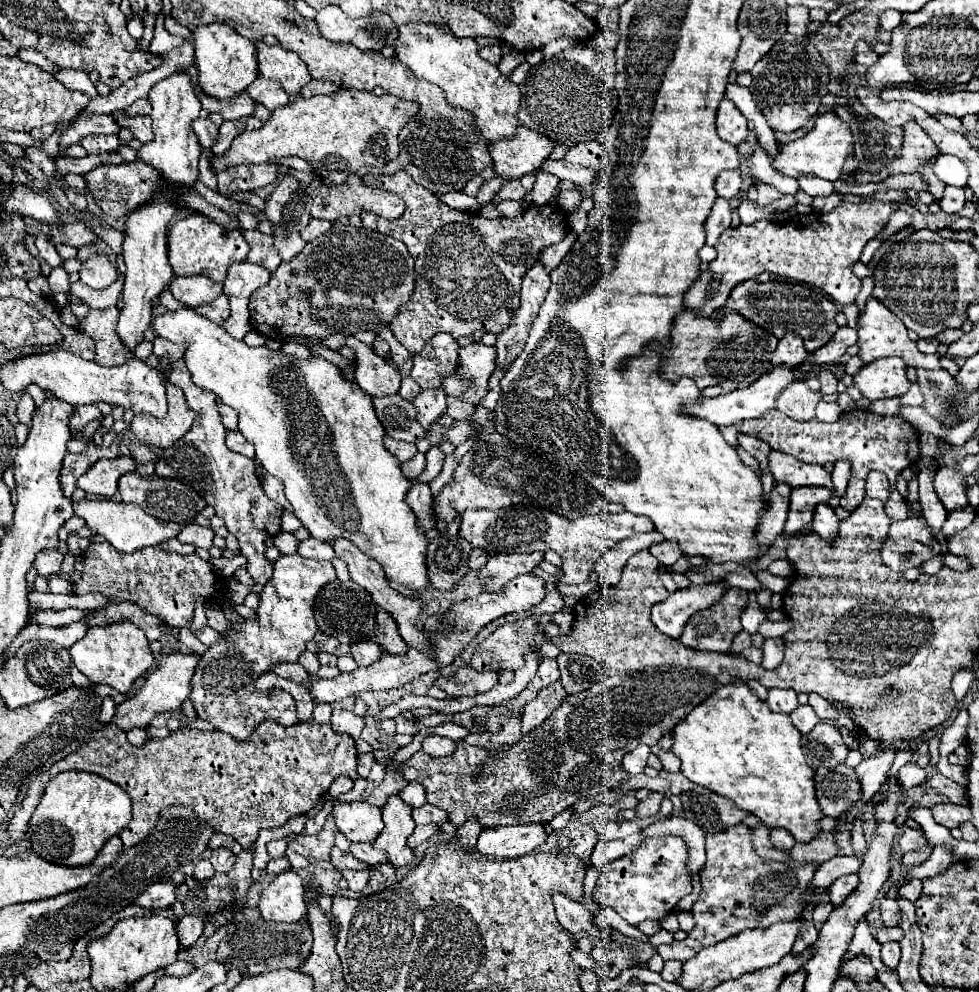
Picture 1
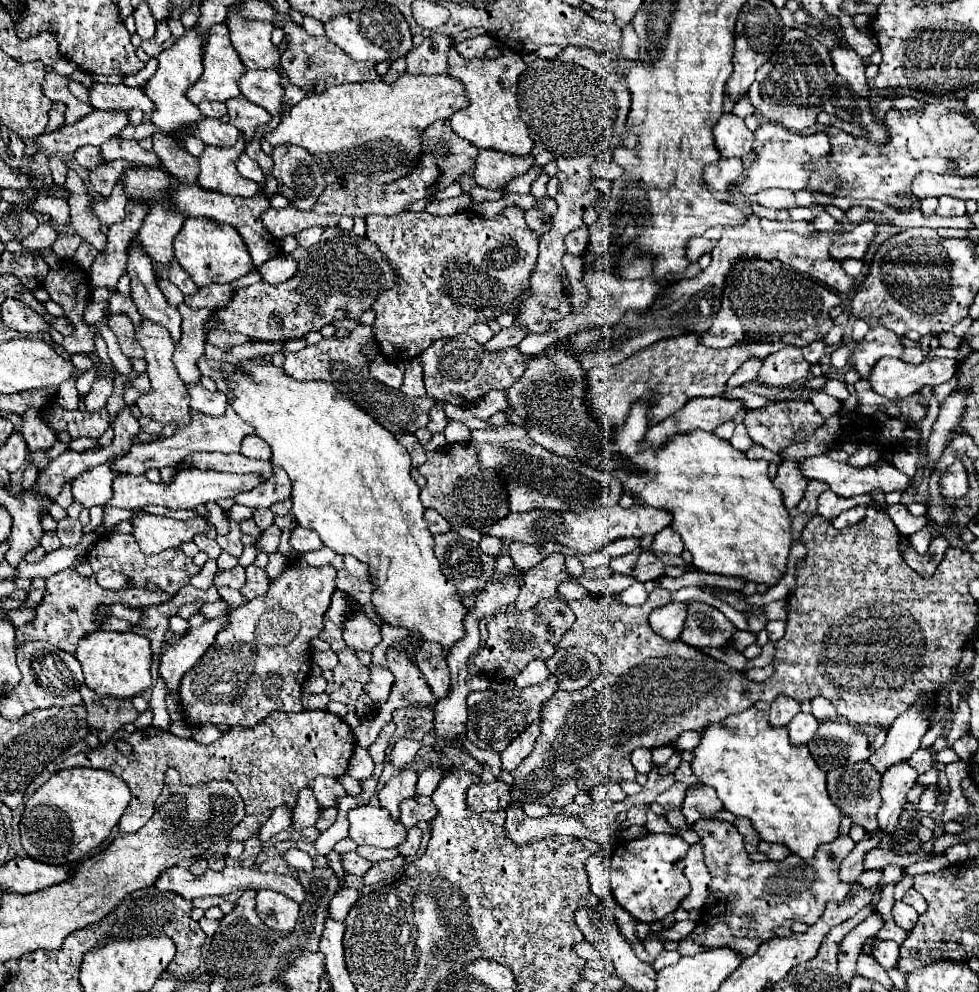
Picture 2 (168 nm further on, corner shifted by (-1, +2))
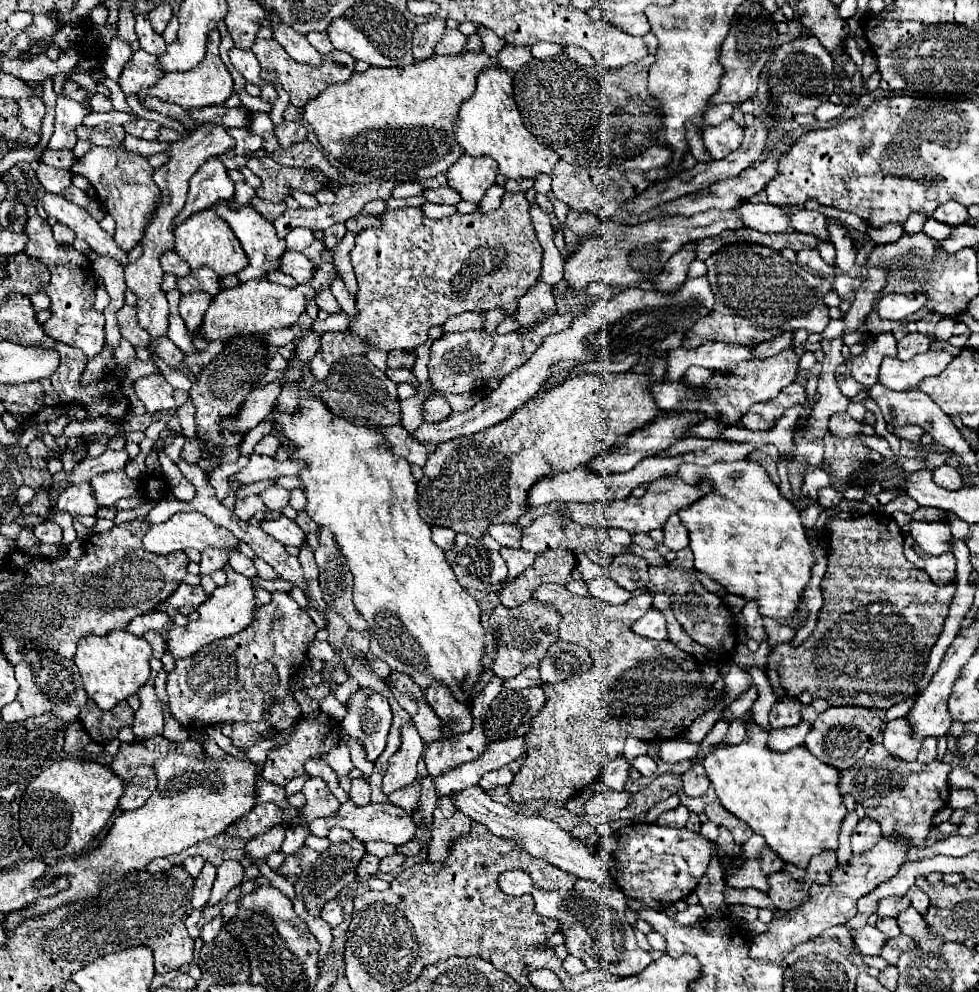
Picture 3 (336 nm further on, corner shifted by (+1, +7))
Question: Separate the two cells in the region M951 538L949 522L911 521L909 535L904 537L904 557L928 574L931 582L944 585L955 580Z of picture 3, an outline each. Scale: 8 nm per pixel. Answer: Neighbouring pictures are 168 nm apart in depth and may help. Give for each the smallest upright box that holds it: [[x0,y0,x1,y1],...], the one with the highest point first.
[[910,521,952,556],[903,535,956,585]]

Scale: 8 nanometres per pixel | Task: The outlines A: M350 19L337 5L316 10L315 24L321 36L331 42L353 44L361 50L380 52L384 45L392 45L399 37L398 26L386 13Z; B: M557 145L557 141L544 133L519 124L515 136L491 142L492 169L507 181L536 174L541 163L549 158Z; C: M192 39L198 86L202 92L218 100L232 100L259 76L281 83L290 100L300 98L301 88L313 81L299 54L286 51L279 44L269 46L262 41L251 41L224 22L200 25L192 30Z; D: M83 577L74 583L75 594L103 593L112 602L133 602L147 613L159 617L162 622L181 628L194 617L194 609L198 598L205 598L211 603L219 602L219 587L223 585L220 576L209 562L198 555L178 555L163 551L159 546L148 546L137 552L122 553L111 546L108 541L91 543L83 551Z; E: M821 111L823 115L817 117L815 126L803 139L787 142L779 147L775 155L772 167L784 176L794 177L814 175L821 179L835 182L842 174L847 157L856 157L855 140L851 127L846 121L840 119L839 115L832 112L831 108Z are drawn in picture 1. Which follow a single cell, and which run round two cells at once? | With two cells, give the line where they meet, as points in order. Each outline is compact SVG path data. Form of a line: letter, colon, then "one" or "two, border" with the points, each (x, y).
A: one
B: one
C: two, border (256, 42), (255, 53), (257, 69), (260, 75)
D: one
E: one

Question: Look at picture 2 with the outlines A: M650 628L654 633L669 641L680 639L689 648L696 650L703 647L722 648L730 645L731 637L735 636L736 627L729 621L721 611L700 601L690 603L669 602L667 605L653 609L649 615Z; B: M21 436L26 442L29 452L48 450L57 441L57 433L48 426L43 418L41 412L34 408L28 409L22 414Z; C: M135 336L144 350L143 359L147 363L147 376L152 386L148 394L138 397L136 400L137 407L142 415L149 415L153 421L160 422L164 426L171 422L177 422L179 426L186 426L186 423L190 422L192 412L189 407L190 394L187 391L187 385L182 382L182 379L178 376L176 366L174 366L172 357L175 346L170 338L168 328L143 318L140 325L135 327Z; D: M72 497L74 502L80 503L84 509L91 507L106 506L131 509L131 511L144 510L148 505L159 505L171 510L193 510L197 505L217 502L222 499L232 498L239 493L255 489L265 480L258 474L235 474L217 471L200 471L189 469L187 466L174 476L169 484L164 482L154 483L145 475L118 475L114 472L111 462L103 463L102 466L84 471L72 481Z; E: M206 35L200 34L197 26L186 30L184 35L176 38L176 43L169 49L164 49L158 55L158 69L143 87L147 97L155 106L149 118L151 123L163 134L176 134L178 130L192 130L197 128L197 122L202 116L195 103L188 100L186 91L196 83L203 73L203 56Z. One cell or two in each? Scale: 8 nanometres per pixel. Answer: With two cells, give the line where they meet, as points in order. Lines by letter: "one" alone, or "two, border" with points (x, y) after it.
A: two, border (687, 603), (684, 621), (679, 638)
B: one
C: one
D: two, border (118, 475), (111, 483), (111, 494), (106, 504)
E: one

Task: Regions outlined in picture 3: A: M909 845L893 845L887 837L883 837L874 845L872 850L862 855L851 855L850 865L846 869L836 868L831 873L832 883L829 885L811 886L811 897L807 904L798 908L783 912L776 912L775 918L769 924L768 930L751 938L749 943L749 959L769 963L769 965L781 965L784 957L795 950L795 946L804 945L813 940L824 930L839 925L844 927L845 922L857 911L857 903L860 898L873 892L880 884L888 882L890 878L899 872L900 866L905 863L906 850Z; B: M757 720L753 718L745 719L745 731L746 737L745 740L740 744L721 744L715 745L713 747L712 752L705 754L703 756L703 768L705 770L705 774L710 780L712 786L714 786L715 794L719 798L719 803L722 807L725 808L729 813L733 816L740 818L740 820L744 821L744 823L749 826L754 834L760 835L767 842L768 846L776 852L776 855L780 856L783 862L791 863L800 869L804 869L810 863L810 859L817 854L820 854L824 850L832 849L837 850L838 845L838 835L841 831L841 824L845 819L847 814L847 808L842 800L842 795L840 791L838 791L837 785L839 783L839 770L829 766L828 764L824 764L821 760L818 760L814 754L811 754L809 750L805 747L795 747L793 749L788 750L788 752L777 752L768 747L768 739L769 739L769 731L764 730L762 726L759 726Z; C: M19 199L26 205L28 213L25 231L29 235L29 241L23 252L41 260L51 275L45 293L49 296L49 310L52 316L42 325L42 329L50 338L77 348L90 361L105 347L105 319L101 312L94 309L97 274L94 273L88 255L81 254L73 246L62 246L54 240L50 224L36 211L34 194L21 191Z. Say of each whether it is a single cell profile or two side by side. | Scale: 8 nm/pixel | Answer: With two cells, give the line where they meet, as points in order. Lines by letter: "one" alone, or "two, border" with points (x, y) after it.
A: one
B: one
C: one

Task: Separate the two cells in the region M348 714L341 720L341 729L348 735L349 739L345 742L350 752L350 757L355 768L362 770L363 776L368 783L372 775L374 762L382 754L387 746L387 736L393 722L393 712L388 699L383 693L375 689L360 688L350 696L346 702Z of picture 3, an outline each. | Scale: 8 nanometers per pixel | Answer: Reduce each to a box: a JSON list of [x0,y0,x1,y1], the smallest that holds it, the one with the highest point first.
[[341,688,393,762],[345,737,374,783]]

